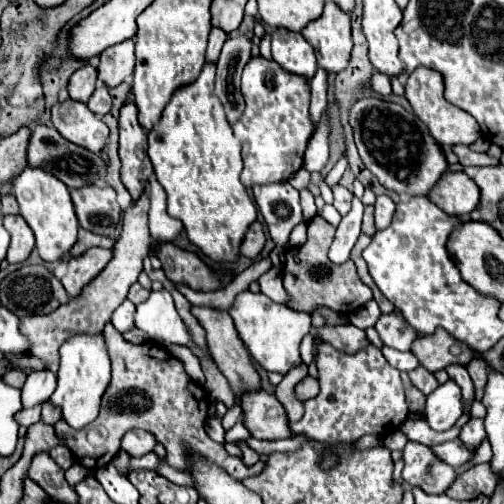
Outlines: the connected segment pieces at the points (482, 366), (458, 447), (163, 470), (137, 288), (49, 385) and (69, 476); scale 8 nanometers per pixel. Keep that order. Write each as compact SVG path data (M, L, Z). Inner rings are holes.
M472 358L468 364L466 364L466 370L470 374L470 378L474 380L474 386L476 386L476 400L482 400L482 390L486 386L486 362L482 362L482 358Z
M460 438L432 446L432 450L438 454L440 460L450 464L452 468L462 468L464 464L468 464L476 456L476 450L470 450L464 442L460 442Z
M166 461L162 462L162 466L160 466L157 472L174 484L195 488L194 479L189 473L172 468Z
M136 282L136 284L132 284L132 288L130 288L130 292L128 292L128 300L132 300L134 304L144 302L148 296L150 296L150 292L148 292L146 288L142 288L138 282Z
M49 370L28 374L22 386L22 406L32 408L52 396L57 386L57 376Z
M74 464L66 470L66 480L68 480L70 486L76 486L82 478L84 478L84 468L80 464Z

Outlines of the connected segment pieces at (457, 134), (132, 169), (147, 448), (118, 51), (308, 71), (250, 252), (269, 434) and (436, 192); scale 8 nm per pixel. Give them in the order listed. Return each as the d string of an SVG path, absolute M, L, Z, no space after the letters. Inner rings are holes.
M416 68L406 82L406 98L414 108L414 114L428 126L430 134L436 138L436 142L440 146L454 146L454 144L472 144L480 138L480 126L478 122L466 114L464 110L460 110L458 106L446 102L444 98L444 82L442 76L436 70L430 68Z
M126 102L120 108L120 160L122 182L136 200L142 194L148 178L152 176L152 164L146 154L146 132L138 122L138 108L134 102Z
M128 430L128 434L124 434L122 438L122 448L126 452L130 452L132 458L142 458L148 452L152 452L156 446L154 436L146 434L144 430Z
M128 38L100 54L98 78L106 86L118 86L134 70L134 40Z
M270 28L272 32L272 58L288 72L312 78L316 74L316 56L310 42L300 32Z
M252 222L242 244L240 244L240 252L248 258L254 258L264 246L264 232L262 232L262 224L260 222Z
M264 390L244 394L242 410L244 410L244 426L252 432L254 438L258 440L292 438L286 410L274 394L268 394Z
M446 172L430 192L430 200L450 216L468 216L478 208L480 194L476 182L464 172Z

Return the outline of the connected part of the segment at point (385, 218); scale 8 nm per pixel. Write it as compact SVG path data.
M378 196L374 208L376 208L376 212L374 212L376 228L382 230L382 228L390 226L392 216L394 216L394 202L392 202L392 198L390 196Z

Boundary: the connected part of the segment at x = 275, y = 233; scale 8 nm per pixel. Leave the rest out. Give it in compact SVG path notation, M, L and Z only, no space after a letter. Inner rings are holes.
M272 184L272 186L256 186L254 200L264 216L270 238L278 250L288 244L288 236L292 228L302 222L302 208L298 190L290 184Z

